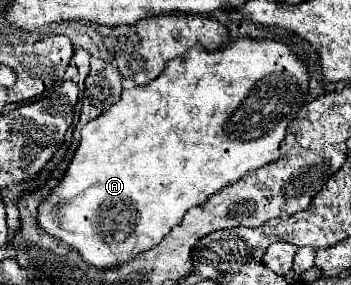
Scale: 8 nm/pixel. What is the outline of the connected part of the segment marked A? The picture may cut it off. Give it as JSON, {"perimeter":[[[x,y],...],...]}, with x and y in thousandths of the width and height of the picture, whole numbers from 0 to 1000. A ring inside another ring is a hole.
{"perimeter":[[[675,137],[664,158],[647,158],[647,165],[635,165],[635,172],[624,172],[624,179],[613,179],[613,186],[590,186],[590,179],[578,179],[573,165],[550,165],[533,193],[516,193],[516,200],[499,200],[499,207],[487,207],[481,221],[476,221],[476,235],[470,235],[470,249],[459,256],[459,270],[453,277],[442,277],[442,284],[430,284],[430,291],[419,291],[419,298],[407,298],[407,305],[379,305],[379,312],[350,312],[350,326],[345,326],[345,347],[311,382],[311,389],[299,389],[299,396],[288,396],[276,418],[265,418],[265,425],[254,425],[236,453],[231,453],[231,495],[225,495],[225,516],[219,516],[219,530],[214,530],[214,544],[208,544],[208,558],[202,558],[202,572],[197,572],[197,586],[185,593],[185,607],[179,607],[179,621],[168,628],[168,642],[157,649],[148,677],[142,684],[157,684],[154,695],[174,695],[177,705],[168,719],[162,719],[162,782],[168,782],[168,796],[174,804],[185,804],[185,811],[197,811],[197,818],[225,818],[225,835],[231,853],[225,860],[242,860],[242,916],[254,923],[254,930],[265,930],[265,937],[276,937],[276,944],[305,944],[305,937],[333,937],[333,930],[350,930],[350,923],[362,923],[362,916],[373,916],[390,888],[402,888],[402,881],[419,881],[419,874],[430,874],[430,867],[442,867],[459,839],[470,839],[476,825],[481,825],[481,811],[499,796],[499,789],[510,789],[510,775],[521,775],[521,761],[527,761],[527,747],[556,719],[556,726],[567,726],[567,719],[578,719],[607,677],[618,677],[618,670],[630,670],[635,656],[647,656],[647,649],[658,649],[658,642],[670,642],[670,635],[681,635],[681,628],[692,628],[698,621],[698,607],[709,607],[709,600],[721,600],[721,593],[738,593],[738,586],[749,586],[749,579],[761,579],[761,572],[772,572],[772,565],[783,565],[789,551],[795,551],[795,502],[812,488],[812,453],[818,453],[818,439],[840,418],[840,404],[846,404],[846,389],[875,361],[875,312],[880,312],[880,263],[875,263],[875,242],[869,242],[869,228],[846,207],[846,193],[835,186],[835,179],[823,179],[823,165],[818,158],[806,158],[806,151],[789,151],[789,144],[732,144],[732,137]]]}

